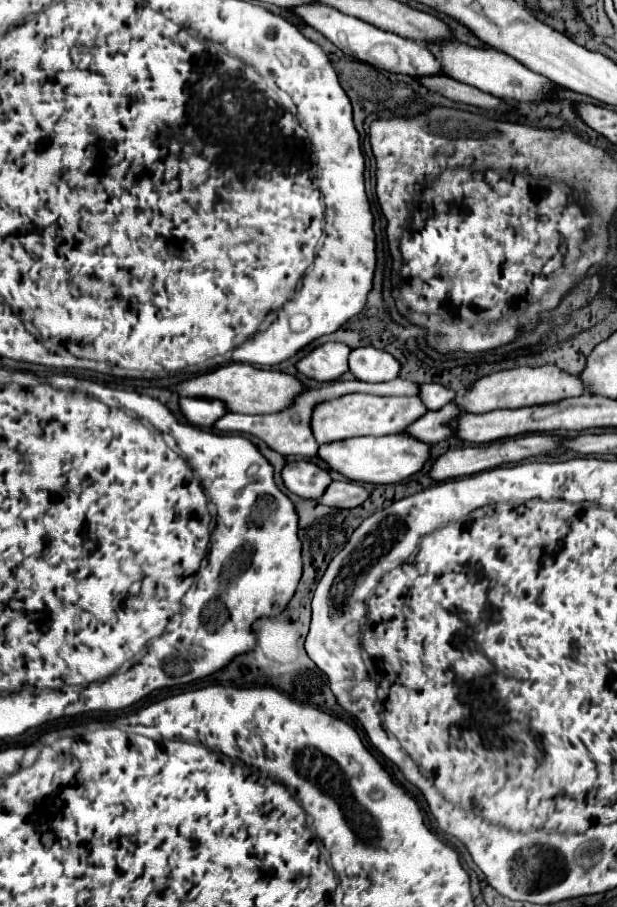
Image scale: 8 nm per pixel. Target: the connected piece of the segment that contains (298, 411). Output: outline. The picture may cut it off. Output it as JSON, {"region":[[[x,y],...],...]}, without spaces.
{"region":[[[395,379],[389,383],[365,383],[365,381],[337,381],[331,383],[329,387],[321,387],[321,389],[309,389],[305,391],[293,407],[281,411],[281,413],[273,413],[273,415],[239,415],[239,413],[227,413],[223,419],[219,419],[215,423],[215,427],[219,431],[225,433],[247,433],[253,435],[261,441],[265,441],[273,451],[281,453],[281,455],[301,455],[301,457],[315,457],[319,451],[319,443],[315,441],[315,435],[311,431],[311,415],[313,409],[319,403],[325,403],[327,399],[339,399],[339,395],[347,395],[347,393],[369,393],[369,395],[417,395],[419,393],[419,385],[413,381],[405,381],[405,379]]]}

